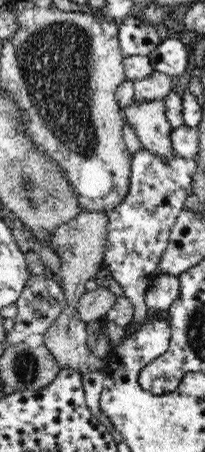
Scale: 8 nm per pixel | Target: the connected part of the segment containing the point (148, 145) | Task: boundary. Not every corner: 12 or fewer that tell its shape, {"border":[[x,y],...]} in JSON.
{"border":[[163,100],[121,112],[148,152],[177,155]]}

